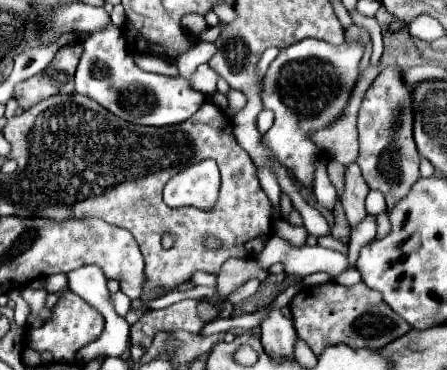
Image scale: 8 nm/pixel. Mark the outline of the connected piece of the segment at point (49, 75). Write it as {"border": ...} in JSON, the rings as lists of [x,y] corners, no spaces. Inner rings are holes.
{"border":[[[70,40],[68,44],[60,46],[54,60],[48,64],[46,70],[40,74],[20,82],[16,86],[16,100],[20,108],[30,108],[42,98],[54,96],[54,94],[72,94],[72,78],[80,60],[82,44],[80,40]]]}

